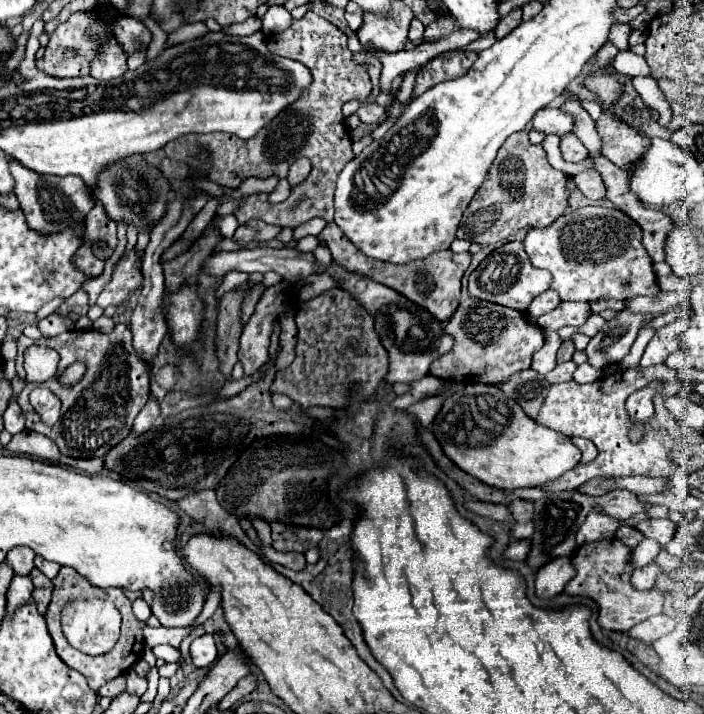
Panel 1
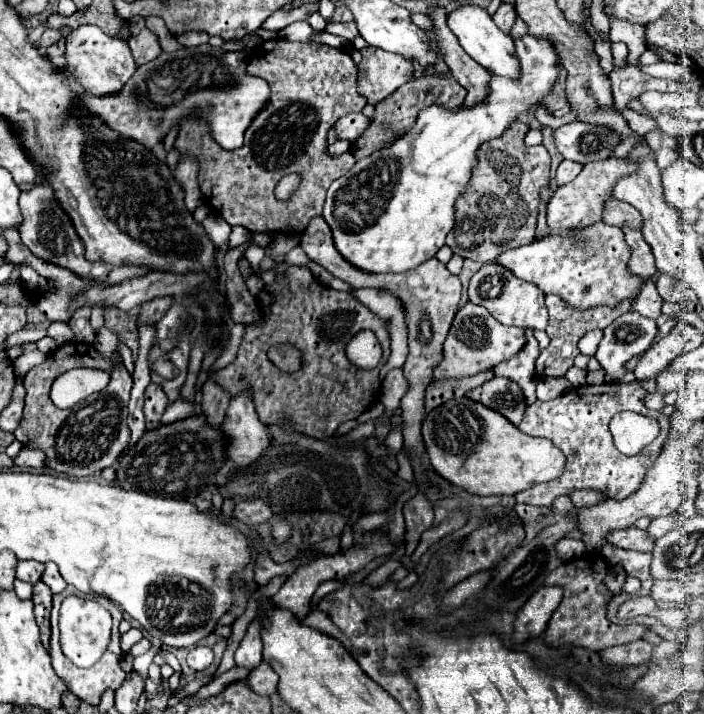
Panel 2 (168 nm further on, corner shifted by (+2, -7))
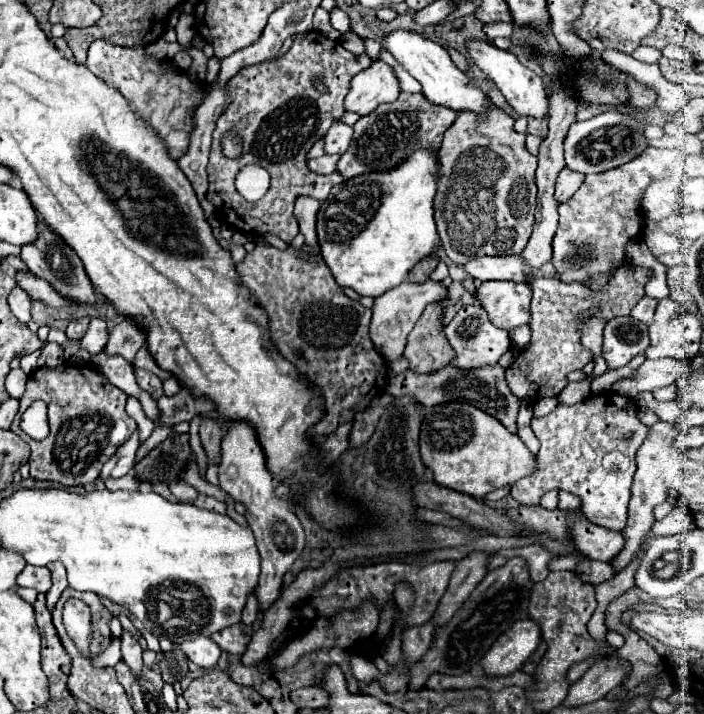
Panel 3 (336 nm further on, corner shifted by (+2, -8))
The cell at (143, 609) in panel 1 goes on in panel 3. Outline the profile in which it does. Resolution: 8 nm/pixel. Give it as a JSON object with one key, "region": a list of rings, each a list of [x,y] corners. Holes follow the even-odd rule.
{"region":[[[112,638],[112,642],[110,642],[110,646],[104,650],[104,652],[100,652],[100,654],[96,654],[94,658],[90,658],[92,660],[92,664],[96,666],[96,668],[106,668],[106,666],[116,666],[120,660],[122,660],[121,653],[121,640],[120,638]]]}

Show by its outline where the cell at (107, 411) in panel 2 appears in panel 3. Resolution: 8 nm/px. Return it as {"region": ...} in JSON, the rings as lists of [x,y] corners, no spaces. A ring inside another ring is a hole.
{"region":[[[64,362],[58,368],[38,368],[28,376],[26,392],[20,398],[18,416],[12,422],[12,432],[26,440],[32,448],[30,476],[36,480],[52,480],[66,488],[86,486],[100,476],[106,460],[130,438],[136,422],[126,414],[126,394],[112,386],[108,378],[100,376],[92,366],[72,366]],[[42,400],[48,406],[50,434],[46,440],[32,440],[20,430],[22,412],[34,402]]]}

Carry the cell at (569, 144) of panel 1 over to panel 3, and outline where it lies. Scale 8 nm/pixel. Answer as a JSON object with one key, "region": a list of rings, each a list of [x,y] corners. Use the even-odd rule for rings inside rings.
{"region":[[[564,168],[560,174],[558,174],[558,180],[556,180],[556,192],[554,192],[554,198],[558,204],[566,202],[572,198],[572,194],[582,186],[584,182],[584,176],[578,174],[578,172],[572,172],[570,168]]]}

